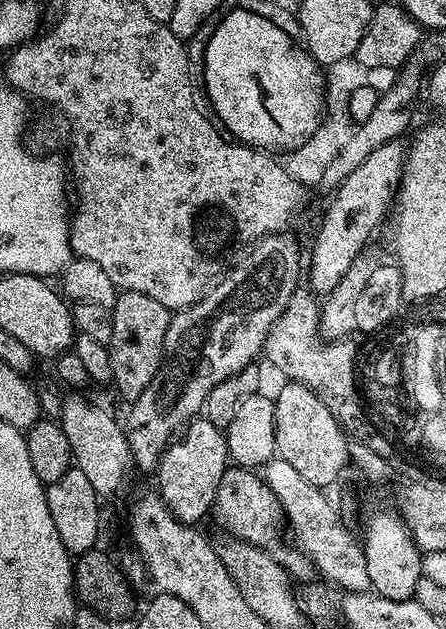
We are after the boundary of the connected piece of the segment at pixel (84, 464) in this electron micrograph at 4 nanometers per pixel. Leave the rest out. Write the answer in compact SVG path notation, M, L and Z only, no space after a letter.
M71 396L63 402L57 421L65 432L65 440L69 440L69 448L74 465L85 472L89 484L101 496L115 494L123 486L127 473L133 470L131 449L127 443L124 427L107 410L94 410L83 396Z

